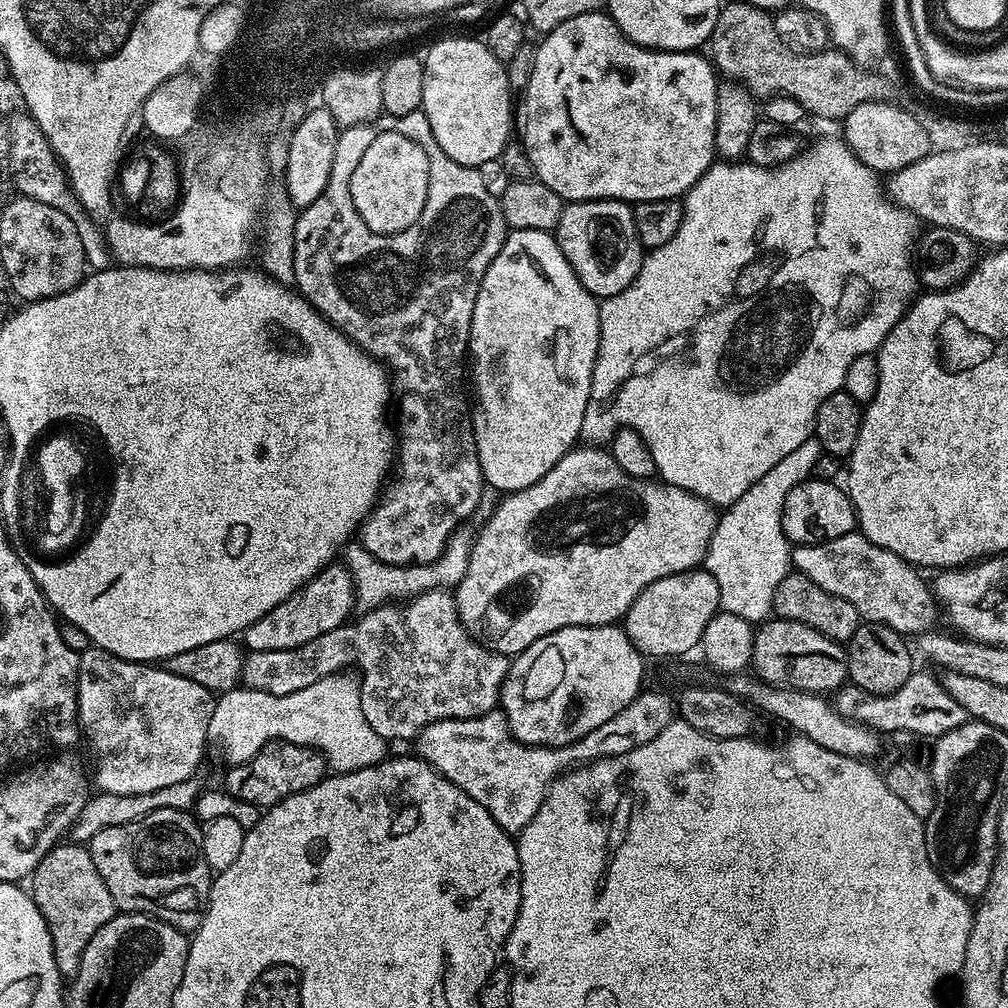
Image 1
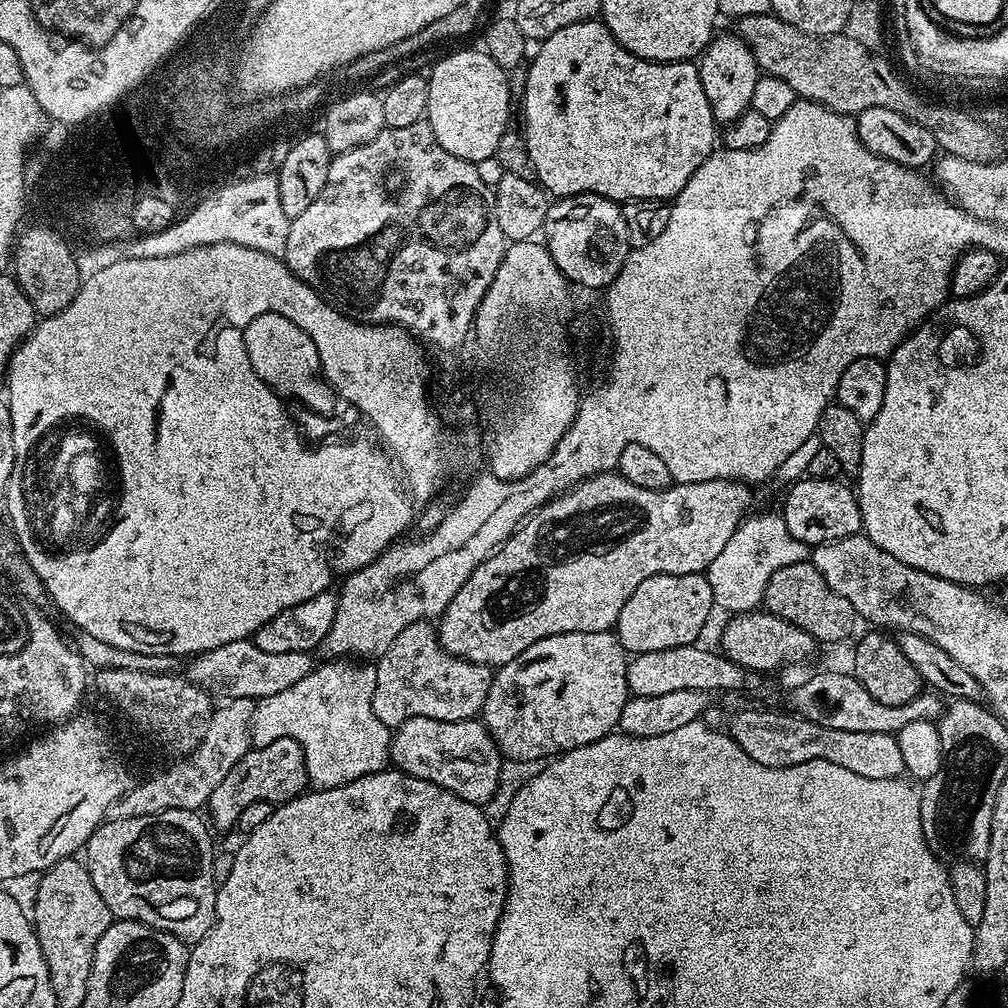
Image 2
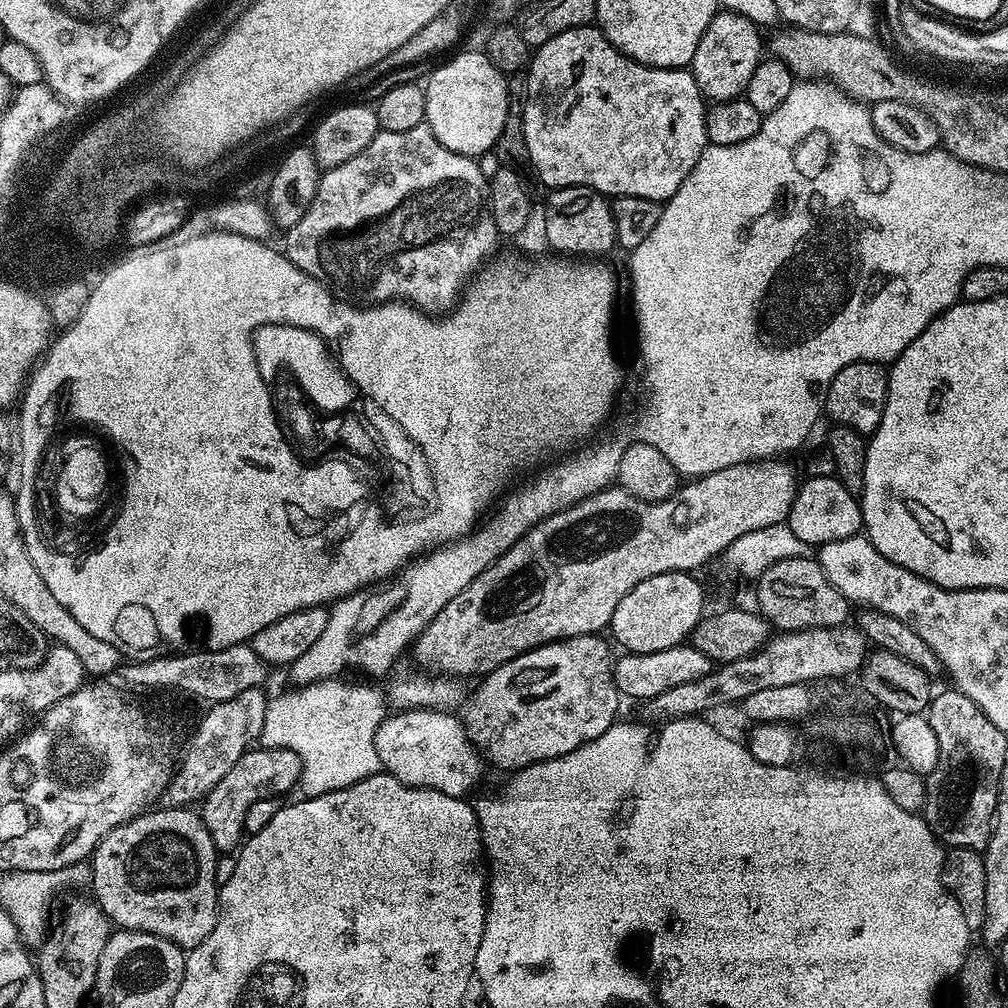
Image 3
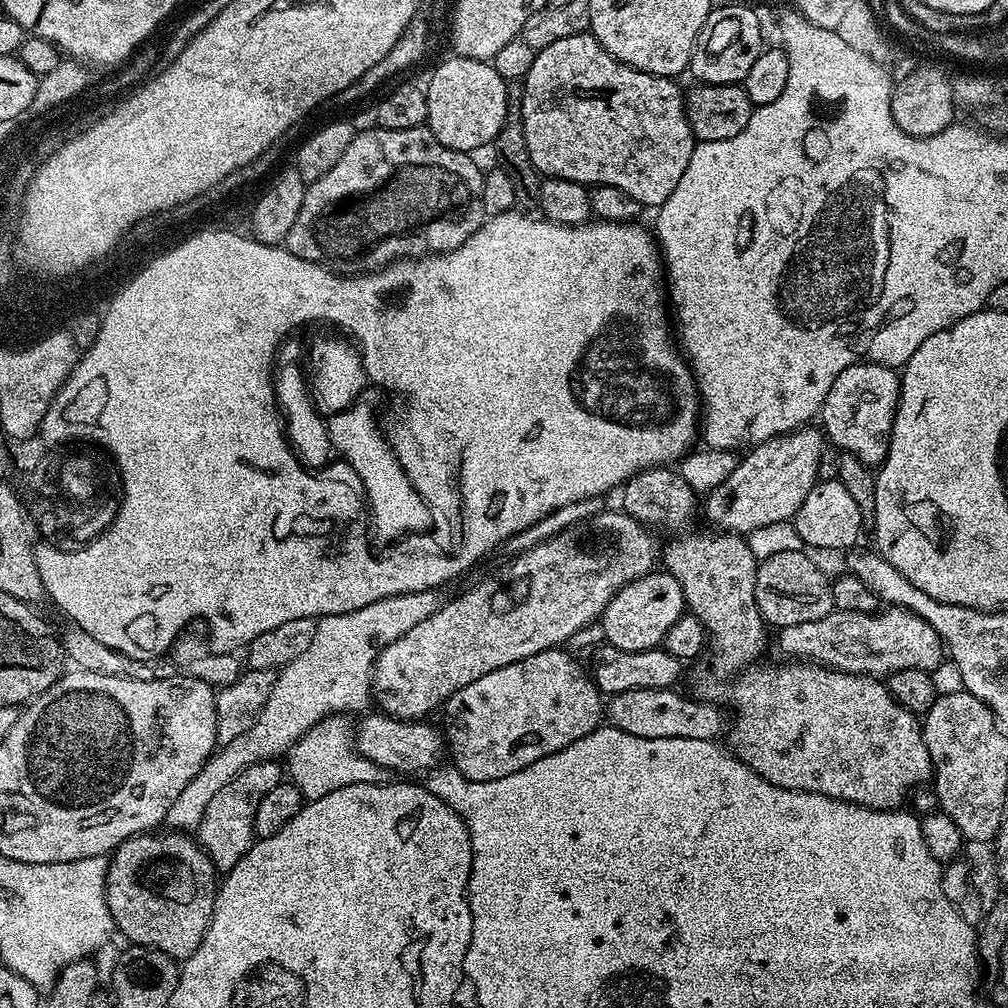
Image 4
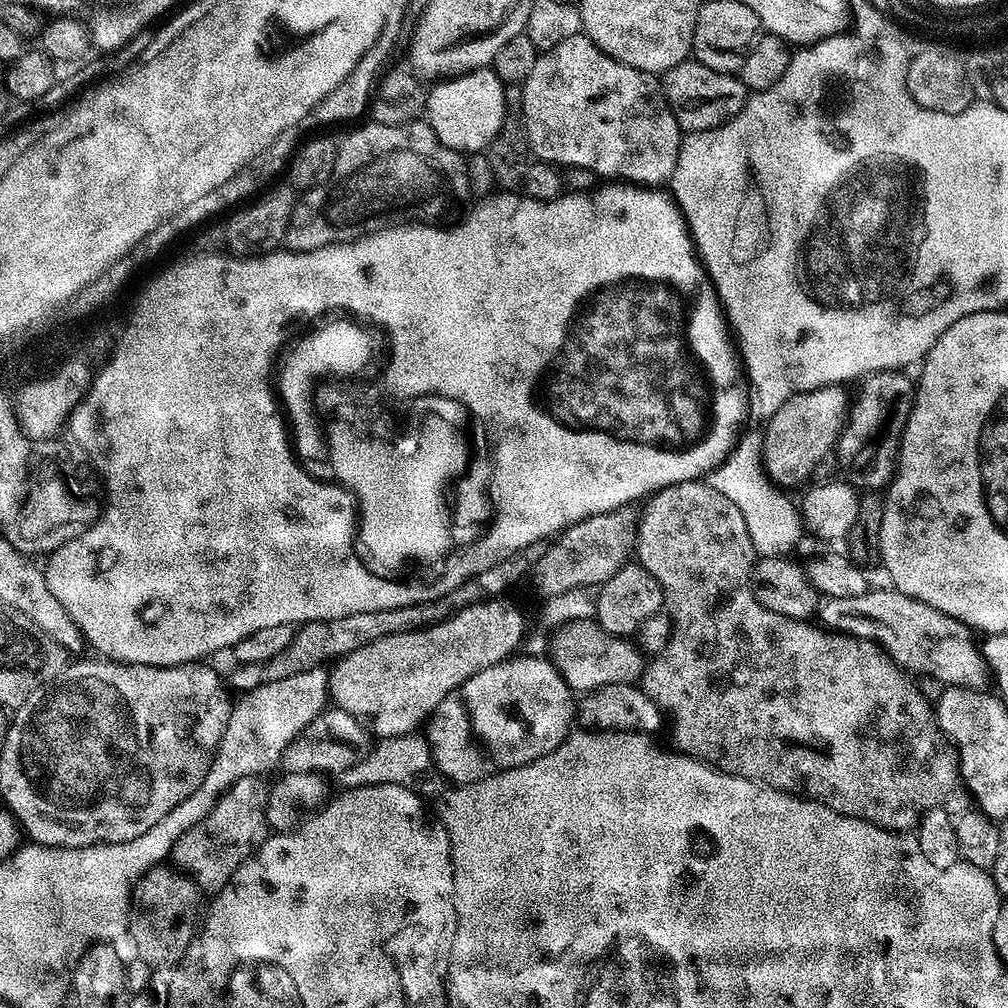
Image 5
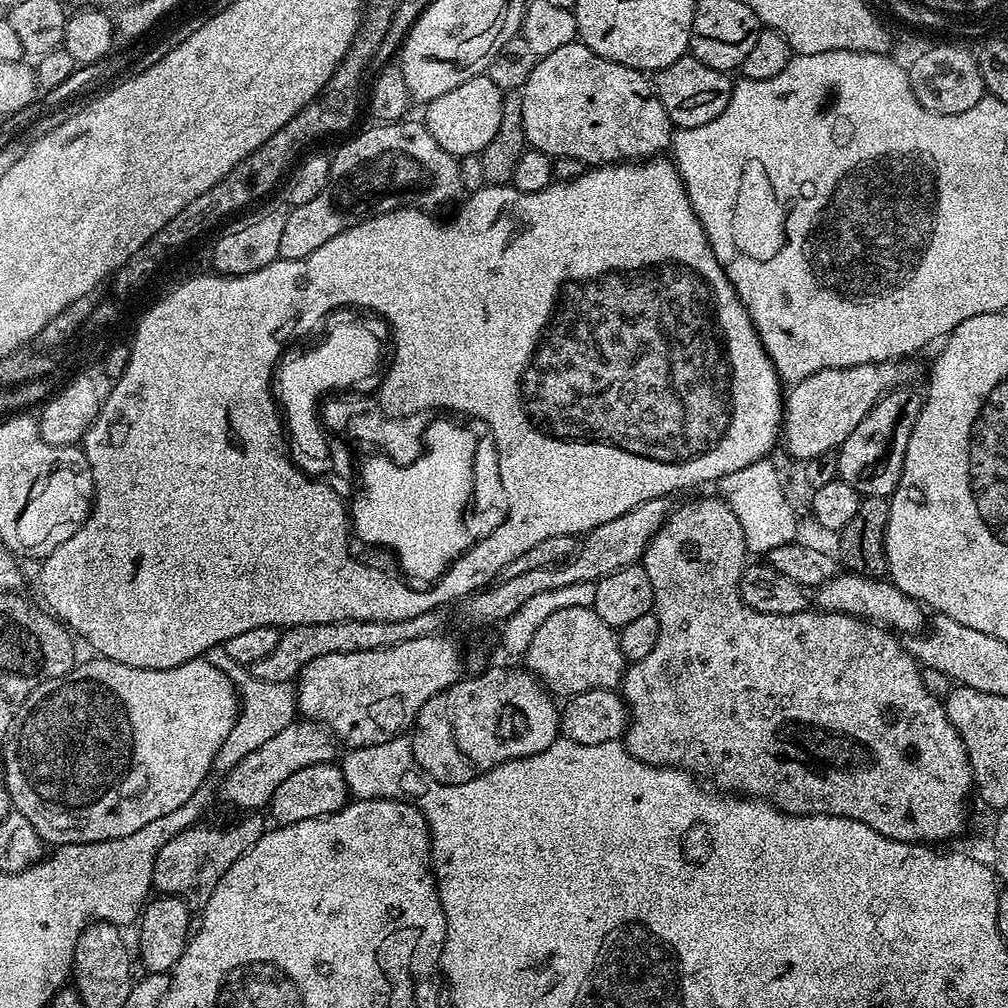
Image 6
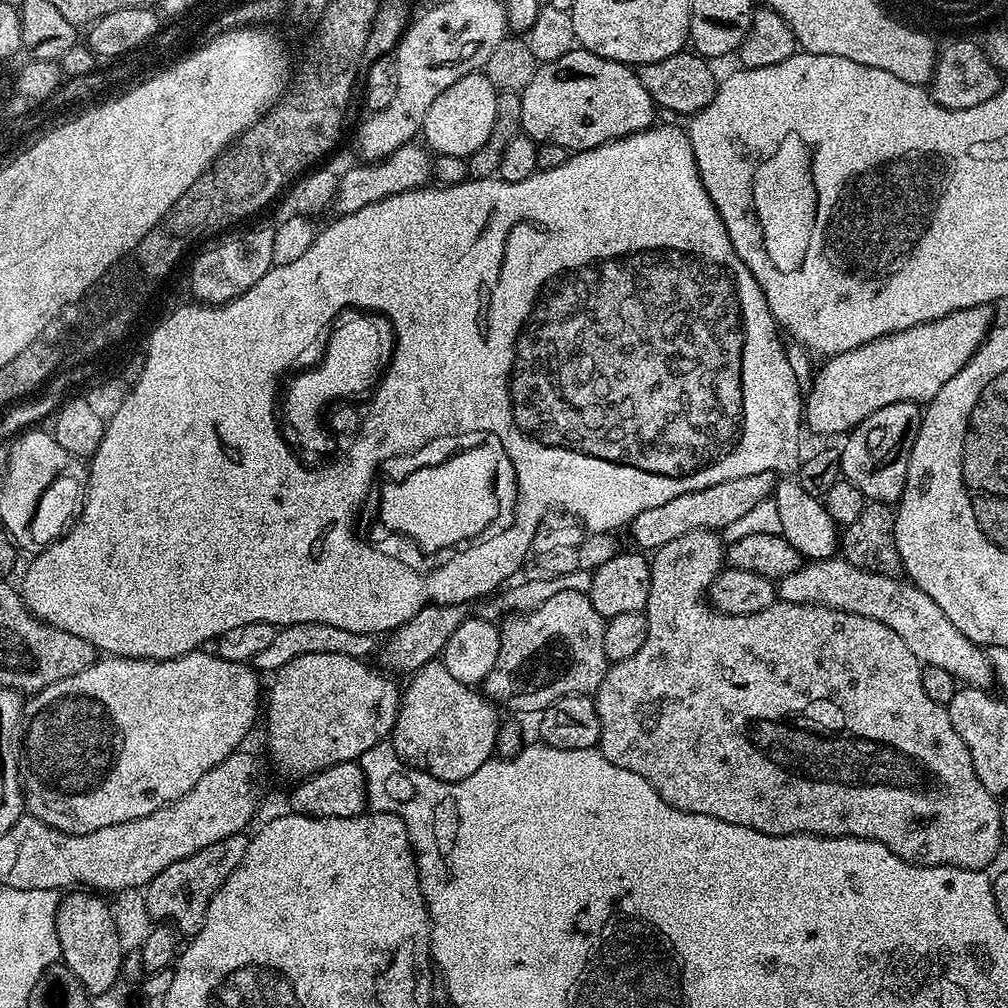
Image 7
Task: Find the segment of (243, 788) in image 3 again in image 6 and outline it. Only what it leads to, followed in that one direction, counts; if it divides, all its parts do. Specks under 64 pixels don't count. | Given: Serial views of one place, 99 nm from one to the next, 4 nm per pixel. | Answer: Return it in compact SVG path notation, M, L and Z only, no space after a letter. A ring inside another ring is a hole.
M244 814L240 824L232 824L229 828L200 828L193 826L182 830L162 850L158 850L154 870L152 871L152 887L157 893L165 896L177 896L187 902L189 909L203 910L206 902L210 902L210 894L214 894L214 886L222 882L222 874L242 858L258 841L263 838L266 825L263 815Z

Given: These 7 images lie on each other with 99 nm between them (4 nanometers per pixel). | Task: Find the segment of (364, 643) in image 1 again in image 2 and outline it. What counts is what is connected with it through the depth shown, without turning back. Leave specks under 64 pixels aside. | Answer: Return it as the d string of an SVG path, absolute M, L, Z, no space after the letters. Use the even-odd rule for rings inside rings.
M428 620L406 626L375 665L380 721L389 730L401 728L410 718L454 722L479 717L494 675L489 665L475 664L447 652L440 645L437 625ZM251 639L226 642L226 646L218 646L214 650L191 657L186 679L212 698L217 696L224 700L250 698L259 702L265 696L273 696L294 686L294 682L302 682L302 678L306 678L306 674L312 672L314 667L312 659L313 657L306 652L269 654L267 650L258 650L258 646Z

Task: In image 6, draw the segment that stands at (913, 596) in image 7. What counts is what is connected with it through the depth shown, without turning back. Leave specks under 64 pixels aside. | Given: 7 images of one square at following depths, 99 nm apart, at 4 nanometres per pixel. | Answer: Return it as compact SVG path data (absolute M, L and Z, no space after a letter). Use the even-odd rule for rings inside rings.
M838 574L815 589L814 604L822 612L841 612L847 616L858 616L869 622L883 622L893 633L916 634L925 627L925 609L920 601L902 594L895 584L884 578ZM924 611L924 612L923 612ZM885 620L885 621L884 621ZM924 624L924 625L923 625ZM921 627L921 628L920 628Z

